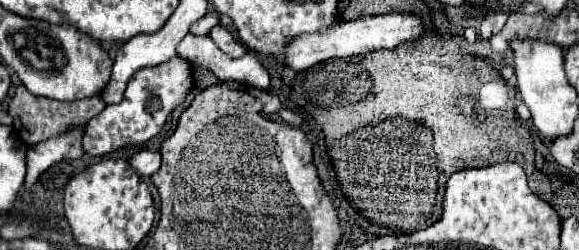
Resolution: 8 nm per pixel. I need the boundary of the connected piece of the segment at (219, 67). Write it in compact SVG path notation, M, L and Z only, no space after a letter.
M188 33L178 43L176 53L192 65L210 69L220 81L240 81L256 89L270 87L270 75L254 55L246 53L240 59L226 57L209 36Z

